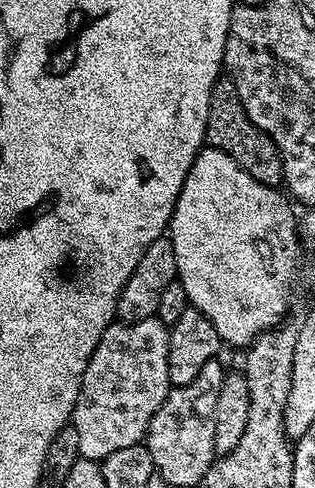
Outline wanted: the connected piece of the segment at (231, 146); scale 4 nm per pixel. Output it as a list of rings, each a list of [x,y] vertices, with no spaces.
[[[229,78],[218,80],[211,91],[205,140],[210,147],[229,154],[229,158],[233,158],[245,174],[257,178],[257,182],[270,188],[279,188],[283,184],[283,159],[277,146],[251,121],[249,114],[245,114],[235,83]]]

